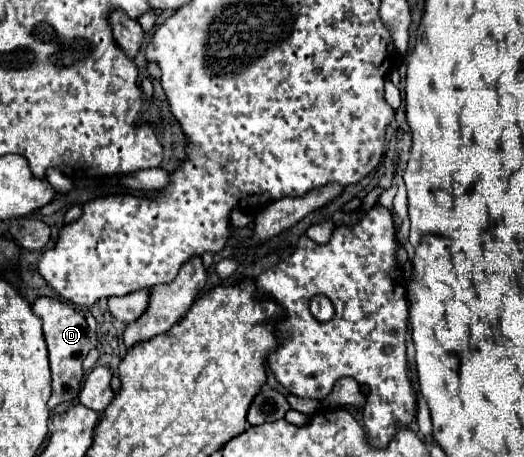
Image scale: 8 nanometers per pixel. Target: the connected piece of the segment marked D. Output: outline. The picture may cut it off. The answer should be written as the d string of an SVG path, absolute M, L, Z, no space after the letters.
M36 297L32 311L42 319L44 337L48 345L48 359L52 369L52 397L48 401L48 407L54 409L62 401L74 401L80 393L84 371L82 361L86 359L88 351L96 347L98 335L96 335L96 319L88 309L76 309L70 303L64 303L56 297Z

